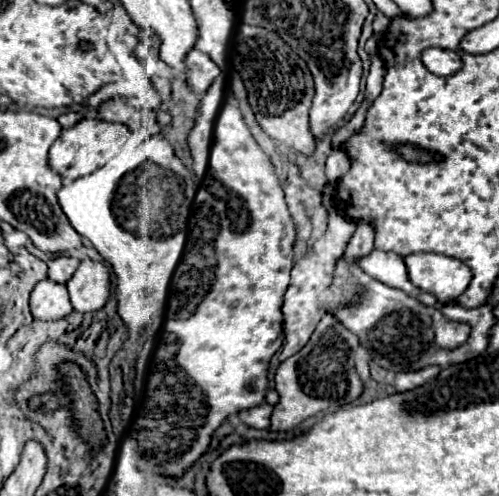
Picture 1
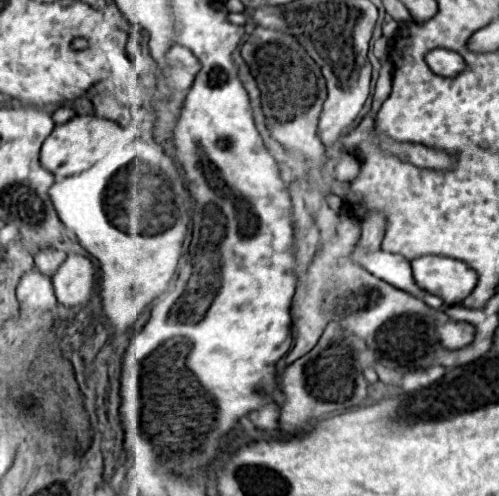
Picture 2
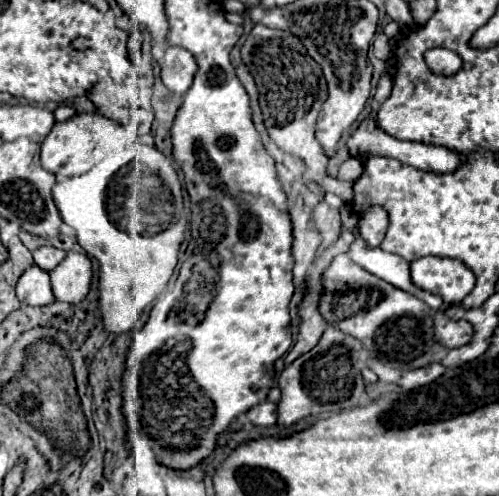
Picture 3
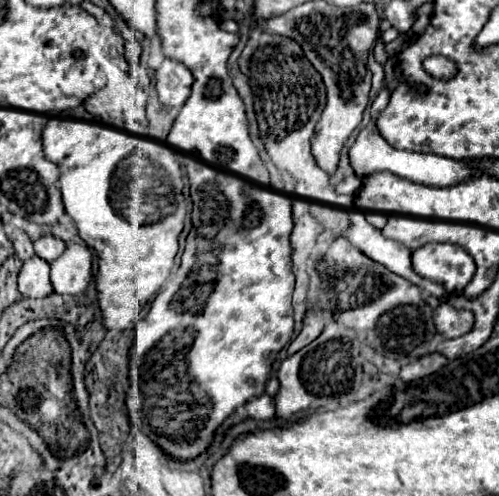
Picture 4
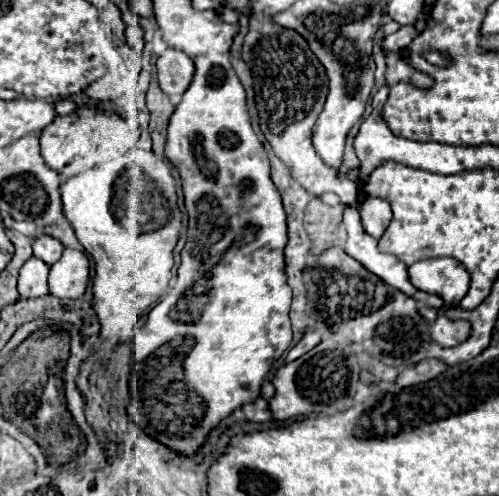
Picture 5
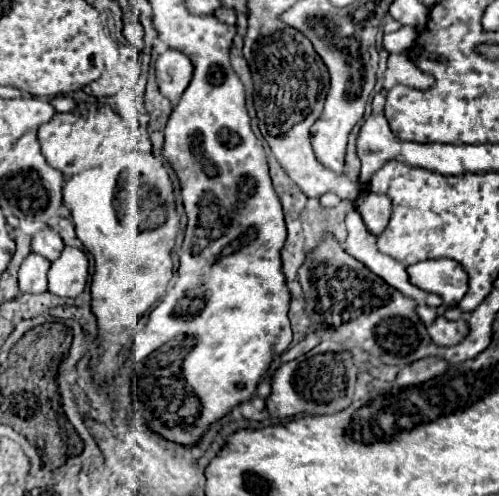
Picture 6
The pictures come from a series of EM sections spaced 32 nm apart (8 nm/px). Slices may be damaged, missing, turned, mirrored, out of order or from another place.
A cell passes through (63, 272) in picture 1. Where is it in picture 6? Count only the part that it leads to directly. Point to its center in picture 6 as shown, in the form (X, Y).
(47, 242)

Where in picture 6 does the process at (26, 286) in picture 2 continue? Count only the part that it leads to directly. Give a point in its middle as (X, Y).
(32, 274)

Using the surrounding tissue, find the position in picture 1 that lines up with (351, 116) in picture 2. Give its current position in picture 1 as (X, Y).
(342, 113)

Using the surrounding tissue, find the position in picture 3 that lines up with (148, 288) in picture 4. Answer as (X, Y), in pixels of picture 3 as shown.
(146, 298)

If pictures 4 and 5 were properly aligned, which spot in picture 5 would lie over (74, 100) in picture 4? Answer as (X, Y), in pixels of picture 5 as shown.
(76, 88)

